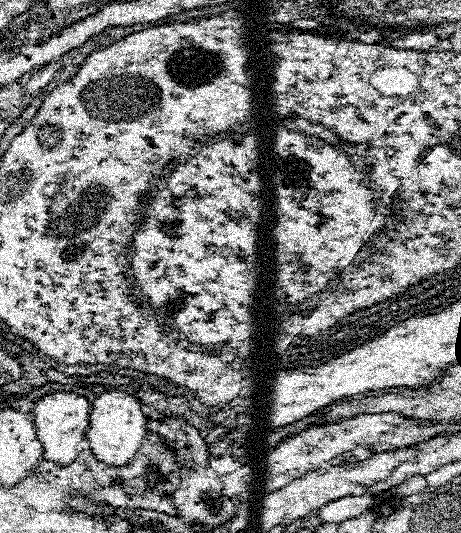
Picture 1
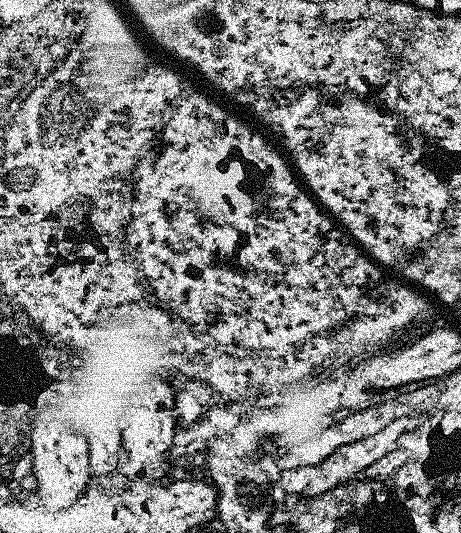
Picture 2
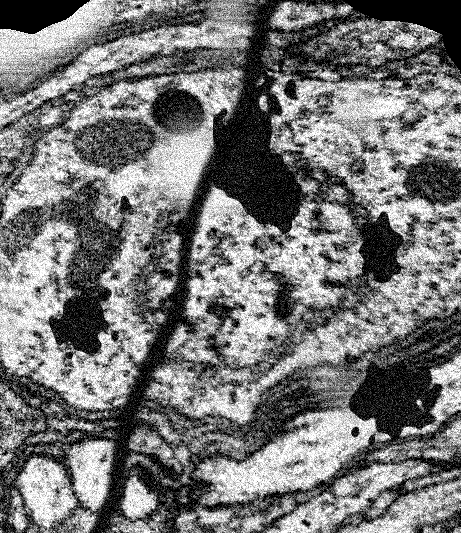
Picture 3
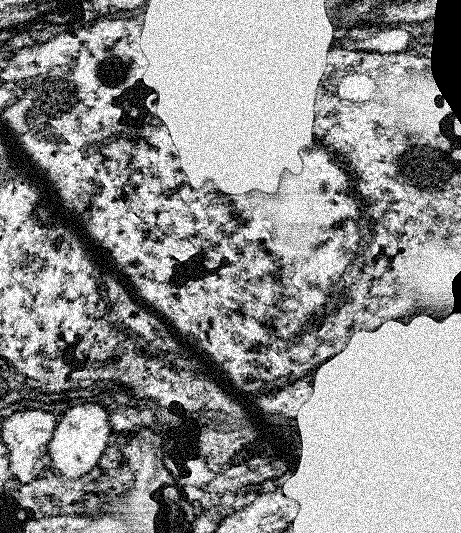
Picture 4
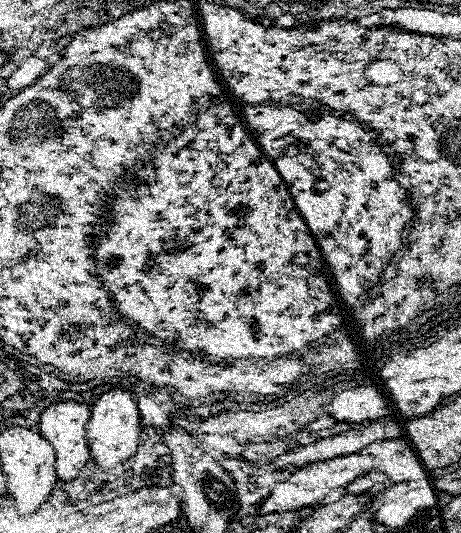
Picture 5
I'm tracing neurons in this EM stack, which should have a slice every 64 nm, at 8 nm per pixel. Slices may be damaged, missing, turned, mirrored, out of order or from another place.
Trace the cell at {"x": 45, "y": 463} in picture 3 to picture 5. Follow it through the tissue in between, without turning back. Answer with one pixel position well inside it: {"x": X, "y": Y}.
{"x": 28, "y": 460}

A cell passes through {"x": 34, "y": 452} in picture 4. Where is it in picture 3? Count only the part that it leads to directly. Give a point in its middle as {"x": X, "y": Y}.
{"x": 93, "y": 464}

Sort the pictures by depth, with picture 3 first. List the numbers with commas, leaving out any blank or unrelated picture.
3, 1, 4, 5, 2

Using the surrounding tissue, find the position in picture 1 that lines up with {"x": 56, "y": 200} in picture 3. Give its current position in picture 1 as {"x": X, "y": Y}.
{"x": 60, "y": 153}

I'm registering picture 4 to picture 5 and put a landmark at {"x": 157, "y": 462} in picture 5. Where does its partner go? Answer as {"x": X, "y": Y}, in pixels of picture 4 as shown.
{"x": 115, "y": 485}

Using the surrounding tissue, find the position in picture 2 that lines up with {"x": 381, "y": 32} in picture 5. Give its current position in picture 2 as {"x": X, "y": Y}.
{"x": 405, "y": 16}

